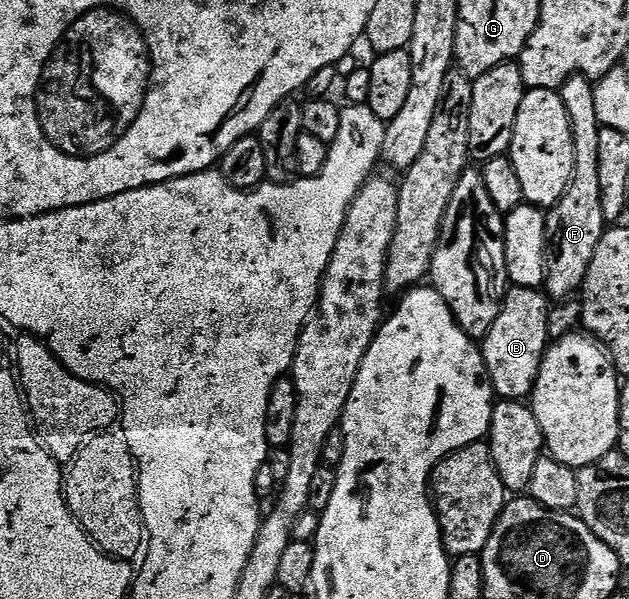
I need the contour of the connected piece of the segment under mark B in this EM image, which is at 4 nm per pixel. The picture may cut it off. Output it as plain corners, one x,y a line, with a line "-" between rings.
512,286
504,295
502,310
498,318
494,318
494,326
490,326
482,341
484,370
492,382
493,393
500,400
523,401
531,397
544,361
544,353
550,347
547,336
549,309
549,297
534,288

